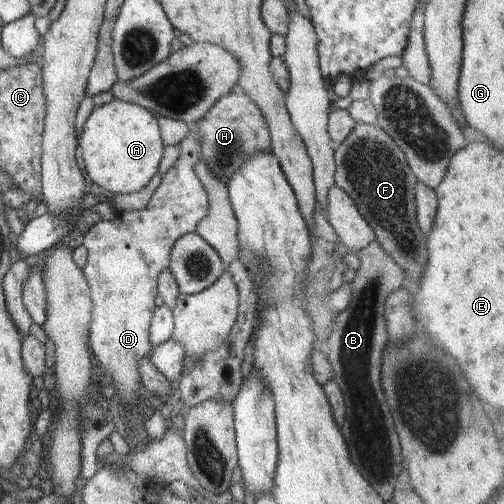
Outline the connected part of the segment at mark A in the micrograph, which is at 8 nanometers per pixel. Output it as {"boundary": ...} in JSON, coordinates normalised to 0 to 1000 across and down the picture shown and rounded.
{"boundary":[[[222,196],[188,212],[169,242],[159,278],[171,341],[218,387],[278,381],[315,339],[323,312],[312,232],[284,210]]]}

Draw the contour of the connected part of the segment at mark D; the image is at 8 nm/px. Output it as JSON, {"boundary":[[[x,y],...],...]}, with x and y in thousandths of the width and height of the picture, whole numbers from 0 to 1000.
{"boundary":[[[385,270],[361,276],[357,310],[323,349],[290,413],[236,421],[226,437],[196,438],[165,468],[163,484],[175,496],[175,516],[163,540],[175,556],[183,591],[183,639],[179,639],[179,688],[206,738],[204,750],[218,746],[230,758],[234,778],[270,808],[274,790],[290,790],[274,738],[274,714],[296,710],[304,696],[298,687],[298,645],[308,617],[306,591],[315,583],[312,554],[335,532],[341,488],[359,468],[389,462],[397,437],[413,425],[413,387],[381,329],[395,327],[397,278]]]}

